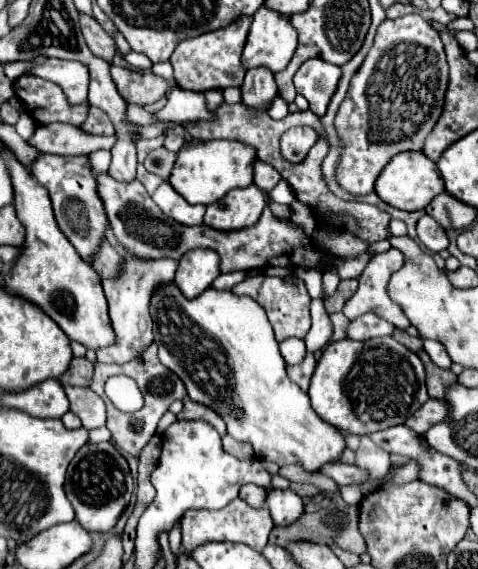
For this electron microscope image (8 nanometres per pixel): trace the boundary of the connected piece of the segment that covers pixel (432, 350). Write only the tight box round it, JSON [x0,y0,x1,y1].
[422,340,452,368]

